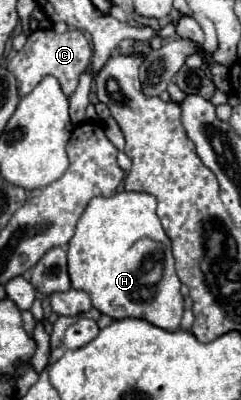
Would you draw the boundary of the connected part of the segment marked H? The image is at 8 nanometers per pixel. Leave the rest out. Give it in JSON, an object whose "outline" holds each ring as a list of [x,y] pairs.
{"outline":[[[117,192],[111,198],[93,198],[69,242],[67,268],[71,286],[87,292],[101,314],[115,320],[141,318],[175,332],[183,316],[181,282],[175,274],[171,242],[161,228],[155,206],[155,198],[145,192]]]}

